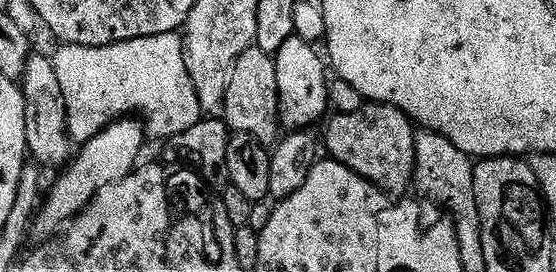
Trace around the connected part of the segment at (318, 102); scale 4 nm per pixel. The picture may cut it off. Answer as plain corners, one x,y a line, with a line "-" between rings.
293,36
287,39
276,54
278,115
281,124
290,131
309,130
312,127
310,125
316,124
318,120
321,122
328,113
326,108
327,66
324,64
323,54
321,52
318,54
314,49
316,48
313,44

